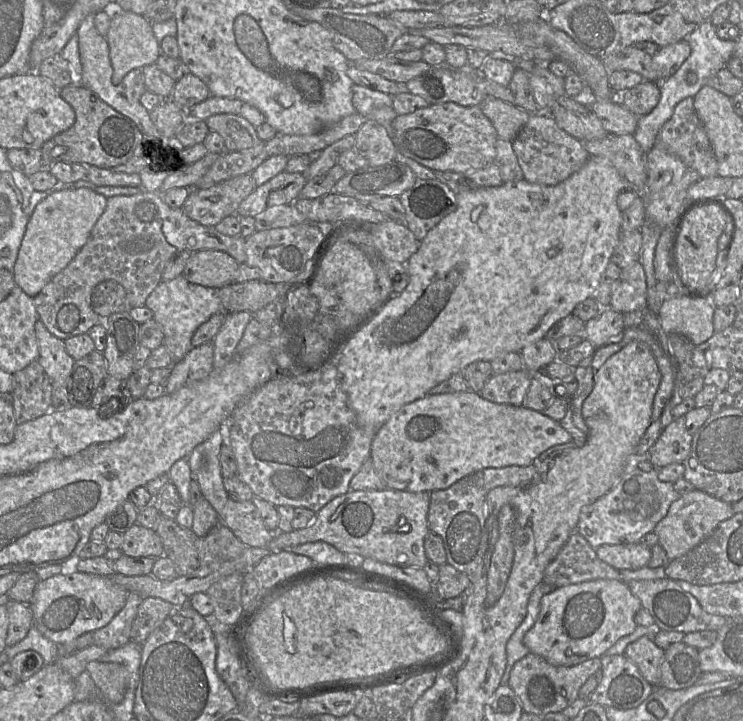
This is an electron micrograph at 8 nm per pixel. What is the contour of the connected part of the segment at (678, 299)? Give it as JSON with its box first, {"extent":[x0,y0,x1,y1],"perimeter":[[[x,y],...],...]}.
{"extent":[658,295,714,346],"perimeter":[[[678,295],[663,301],[658,318],[664,331],[680,334],[695,346],[713,334],[714,305],[711,300]]]}

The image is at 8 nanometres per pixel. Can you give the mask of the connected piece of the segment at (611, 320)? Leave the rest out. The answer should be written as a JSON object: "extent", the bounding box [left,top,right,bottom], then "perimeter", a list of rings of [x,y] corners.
{"extent":[583,307,624,348],"perimeter":[[[608,307],[585,323],[583,339],[588,340],[595,348],[599,348],[616,341],[624,329],[623,314]]]}

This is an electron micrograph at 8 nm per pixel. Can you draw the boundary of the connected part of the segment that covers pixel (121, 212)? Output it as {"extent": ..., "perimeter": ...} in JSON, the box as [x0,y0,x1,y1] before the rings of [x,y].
{"extent":[33,192,246,340],"perimeter":[[[140,192],[134,195],[116,195],[107,198],[103,214],[95,223],[85,245],[77,252],[71,262],[53,276],[44,288],[33,298],[38,319],[47,330],[62,340],[88,333],[89,330],[103,321],[91,307],[91,293],[94,287],[106,280],[120,283],[127,294],[130,308],[145,305],[148,296],[162,281],[162,272],[170,258],[177,252],[189,250],[224,251],[239,264],[246,261],[245,241],[242,235],[227,236],[219,233],[214,226],[205,226],[190,219],[182,208],[170,208],[158,195],[158,192]]]}

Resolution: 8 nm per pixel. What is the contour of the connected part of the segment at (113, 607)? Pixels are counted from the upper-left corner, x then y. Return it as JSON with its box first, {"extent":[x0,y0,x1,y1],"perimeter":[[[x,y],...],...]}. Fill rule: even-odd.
{"extent":[30,569,128,645],"perimeter":[[[67,569],[67,573],[60,573],[36,585],[30,602],[33,614],[33,624],[39,632],[57,645],[69,644],[86,632],[94,632],[106,626],[113,617],[124,607],[128,591],[115,584],[108,576],[98,576],[89,573]]]}

